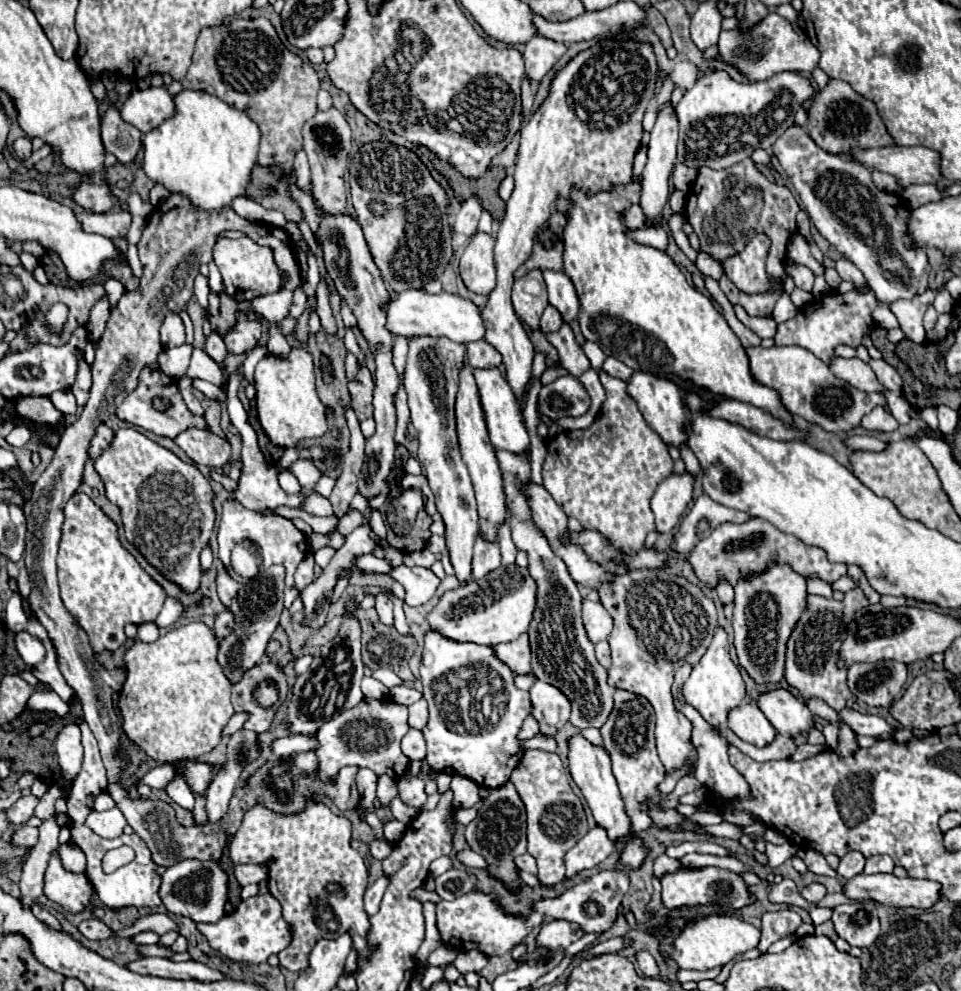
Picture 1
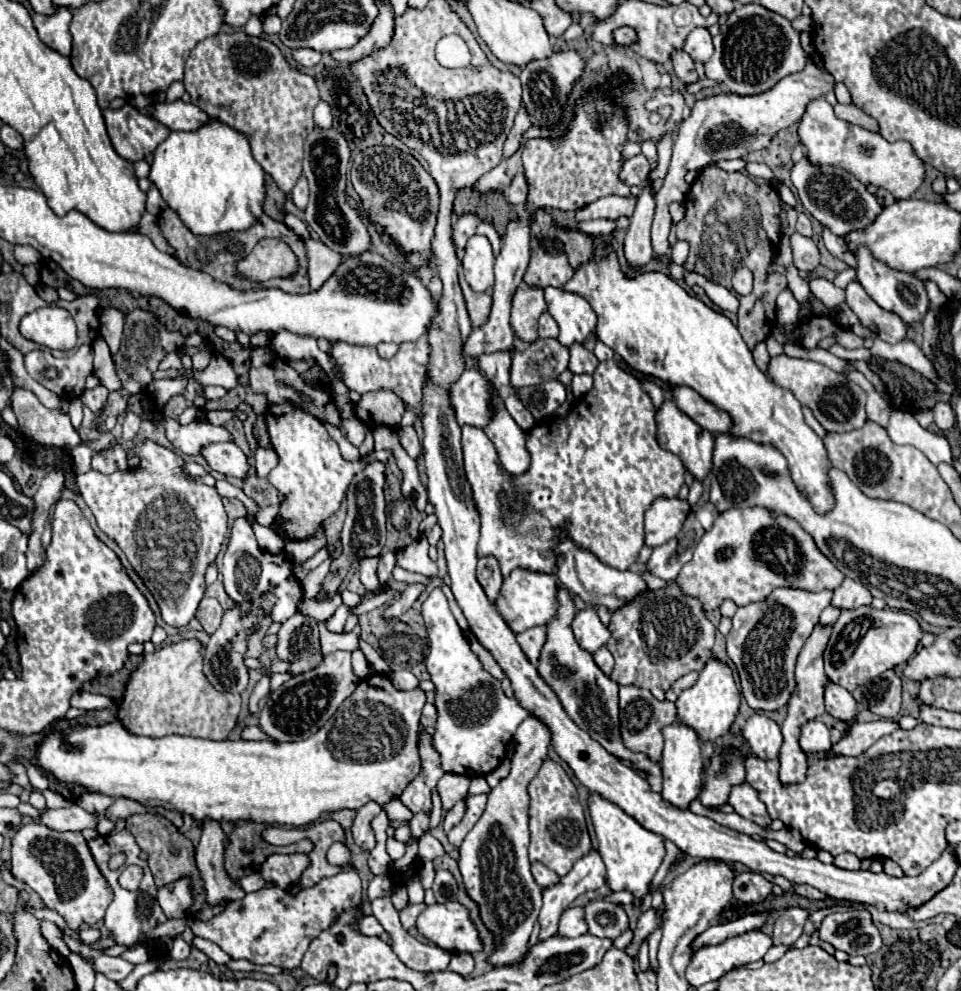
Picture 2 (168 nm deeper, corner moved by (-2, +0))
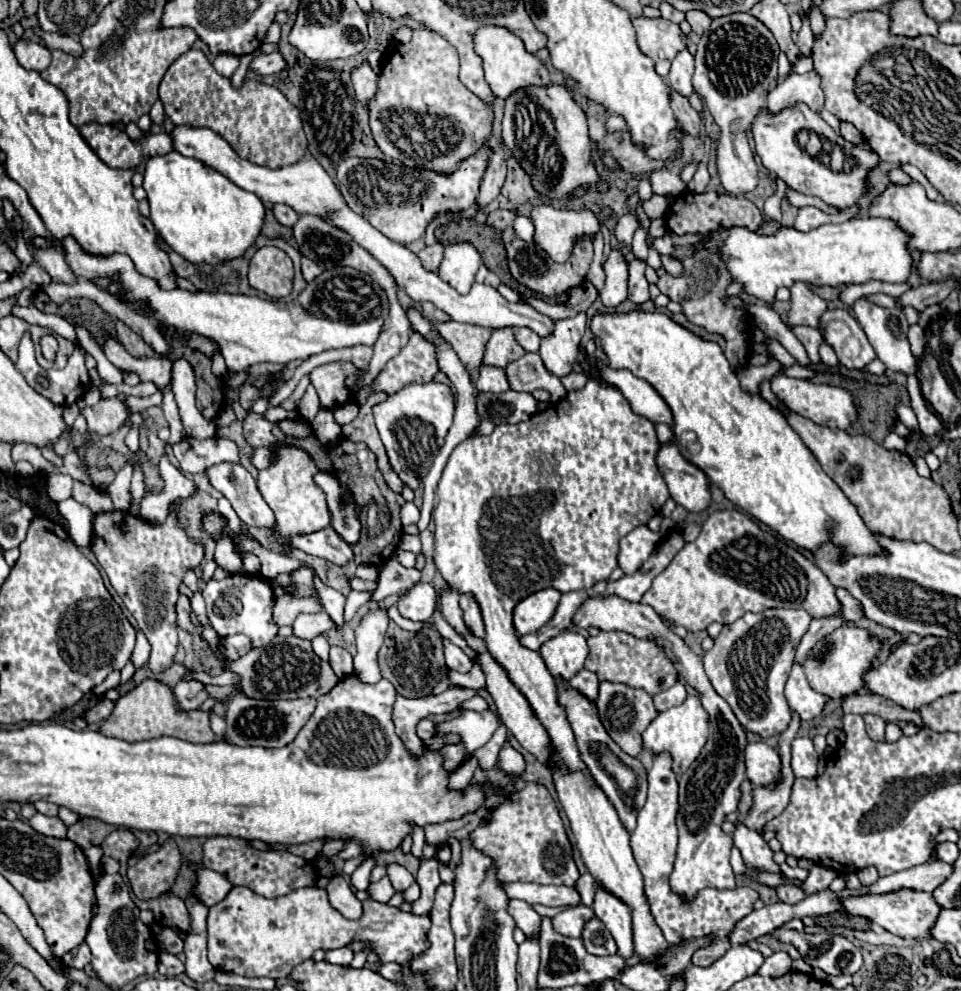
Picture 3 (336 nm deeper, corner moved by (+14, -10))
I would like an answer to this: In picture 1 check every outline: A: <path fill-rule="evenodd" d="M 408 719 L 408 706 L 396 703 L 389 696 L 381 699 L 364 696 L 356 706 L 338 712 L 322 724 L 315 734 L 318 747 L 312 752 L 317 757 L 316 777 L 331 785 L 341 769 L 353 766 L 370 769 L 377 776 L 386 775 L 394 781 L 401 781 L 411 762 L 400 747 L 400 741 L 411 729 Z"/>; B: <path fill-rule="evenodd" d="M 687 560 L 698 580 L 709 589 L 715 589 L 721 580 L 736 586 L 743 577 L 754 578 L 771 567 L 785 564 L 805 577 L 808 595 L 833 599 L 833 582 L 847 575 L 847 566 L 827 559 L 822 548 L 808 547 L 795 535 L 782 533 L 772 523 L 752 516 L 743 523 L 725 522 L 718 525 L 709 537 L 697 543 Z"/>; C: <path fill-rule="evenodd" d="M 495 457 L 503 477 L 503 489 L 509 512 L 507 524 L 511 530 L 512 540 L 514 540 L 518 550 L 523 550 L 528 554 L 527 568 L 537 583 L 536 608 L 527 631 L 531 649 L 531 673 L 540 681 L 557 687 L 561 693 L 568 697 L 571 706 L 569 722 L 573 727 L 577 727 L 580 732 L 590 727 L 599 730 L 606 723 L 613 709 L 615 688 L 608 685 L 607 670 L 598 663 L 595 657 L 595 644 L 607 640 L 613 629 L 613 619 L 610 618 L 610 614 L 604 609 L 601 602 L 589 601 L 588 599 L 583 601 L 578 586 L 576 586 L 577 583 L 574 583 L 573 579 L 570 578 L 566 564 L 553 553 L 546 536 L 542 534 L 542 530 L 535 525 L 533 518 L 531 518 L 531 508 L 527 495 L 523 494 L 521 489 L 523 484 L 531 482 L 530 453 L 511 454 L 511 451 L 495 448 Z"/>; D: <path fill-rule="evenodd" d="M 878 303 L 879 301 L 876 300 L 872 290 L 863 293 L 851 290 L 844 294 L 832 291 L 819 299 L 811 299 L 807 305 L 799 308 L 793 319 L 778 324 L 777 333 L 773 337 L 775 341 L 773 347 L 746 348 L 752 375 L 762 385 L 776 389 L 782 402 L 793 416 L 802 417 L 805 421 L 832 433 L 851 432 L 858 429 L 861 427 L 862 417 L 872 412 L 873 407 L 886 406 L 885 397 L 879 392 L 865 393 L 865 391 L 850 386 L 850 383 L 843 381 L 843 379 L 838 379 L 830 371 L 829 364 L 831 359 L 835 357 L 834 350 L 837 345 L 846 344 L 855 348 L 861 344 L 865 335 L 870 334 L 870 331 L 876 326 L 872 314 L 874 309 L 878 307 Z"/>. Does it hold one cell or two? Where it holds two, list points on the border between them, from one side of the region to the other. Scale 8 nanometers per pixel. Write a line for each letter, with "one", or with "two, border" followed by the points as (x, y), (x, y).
A: one
B: two, border (806, 579), (812, 576), (827, 580), (831, 584)
C: two, border (583, 601), (580, 607), (581, 622), (587, 638), (594, 644)
D: two, border (774, 344), (801, 346), (828, 364)

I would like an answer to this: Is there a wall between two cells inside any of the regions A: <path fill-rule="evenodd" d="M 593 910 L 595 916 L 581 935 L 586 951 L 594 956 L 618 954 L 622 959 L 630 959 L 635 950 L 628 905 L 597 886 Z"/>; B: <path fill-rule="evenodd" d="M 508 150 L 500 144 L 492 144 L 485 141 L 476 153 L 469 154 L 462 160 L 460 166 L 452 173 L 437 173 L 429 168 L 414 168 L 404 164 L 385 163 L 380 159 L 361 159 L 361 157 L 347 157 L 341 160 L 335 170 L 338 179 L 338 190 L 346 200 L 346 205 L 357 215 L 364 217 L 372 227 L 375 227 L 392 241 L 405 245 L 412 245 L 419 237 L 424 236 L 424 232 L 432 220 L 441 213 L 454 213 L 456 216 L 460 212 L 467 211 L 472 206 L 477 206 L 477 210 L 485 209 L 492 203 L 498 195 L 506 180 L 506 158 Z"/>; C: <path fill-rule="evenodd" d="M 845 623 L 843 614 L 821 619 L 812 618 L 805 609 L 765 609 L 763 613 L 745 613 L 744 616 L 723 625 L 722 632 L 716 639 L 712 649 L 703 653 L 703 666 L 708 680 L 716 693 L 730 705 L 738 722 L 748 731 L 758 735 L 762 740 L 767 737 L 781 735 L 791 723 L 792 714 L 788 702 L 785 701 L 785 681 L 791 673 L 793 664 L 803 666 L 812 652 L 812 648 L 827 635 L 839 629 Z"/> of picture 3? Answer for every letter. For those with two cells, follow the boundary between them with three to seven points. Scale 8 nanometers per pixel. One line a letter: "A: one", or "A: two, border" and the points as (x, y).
A: two, border (594, 916), (611, 935), (616, 945), (617, 953)
B: two, border (492, 144), (487, 167), (479, 184), (475, 205)
C: two, border (813, 618), (795, 646), (792, 656), (794, 663)

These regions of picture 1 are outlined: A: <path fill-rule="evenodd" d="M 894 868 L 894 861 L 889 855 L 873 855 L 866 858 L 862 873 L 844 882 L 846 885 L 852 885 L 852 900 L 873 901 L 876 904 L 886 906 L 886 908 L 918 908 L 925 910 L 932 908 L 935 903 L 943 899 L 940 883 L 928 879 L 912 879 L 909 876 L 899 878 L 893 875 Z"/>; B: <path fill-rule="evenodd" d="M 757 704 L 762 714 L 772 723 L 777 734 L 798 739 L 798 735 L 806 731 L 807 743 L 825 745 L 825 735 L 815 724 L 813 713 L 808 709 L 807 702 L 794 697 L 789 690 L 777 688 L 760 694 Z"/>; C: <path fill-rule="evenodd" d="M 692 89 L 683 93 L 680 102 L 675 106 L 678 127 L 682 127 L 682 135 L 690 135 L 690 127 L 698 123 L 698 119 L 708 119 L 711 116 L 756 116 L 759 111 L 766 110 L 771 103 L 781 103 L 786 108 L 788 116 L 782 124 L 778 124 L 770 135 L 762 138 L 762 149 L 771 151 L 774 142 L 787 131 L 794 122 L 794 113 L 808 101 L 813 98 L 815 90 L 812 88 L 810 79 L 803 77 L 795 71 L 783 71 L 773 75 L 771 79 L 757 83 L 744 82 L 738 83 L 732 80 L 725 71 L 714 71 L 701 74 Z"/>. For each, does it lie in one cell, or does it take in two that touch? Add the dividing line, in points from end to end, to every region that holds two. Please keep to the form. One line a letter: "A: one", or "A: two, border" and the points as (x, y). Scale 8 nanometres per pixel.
A: two, border (862, 873), (877, 872), (891, 873)
B: one
C: one

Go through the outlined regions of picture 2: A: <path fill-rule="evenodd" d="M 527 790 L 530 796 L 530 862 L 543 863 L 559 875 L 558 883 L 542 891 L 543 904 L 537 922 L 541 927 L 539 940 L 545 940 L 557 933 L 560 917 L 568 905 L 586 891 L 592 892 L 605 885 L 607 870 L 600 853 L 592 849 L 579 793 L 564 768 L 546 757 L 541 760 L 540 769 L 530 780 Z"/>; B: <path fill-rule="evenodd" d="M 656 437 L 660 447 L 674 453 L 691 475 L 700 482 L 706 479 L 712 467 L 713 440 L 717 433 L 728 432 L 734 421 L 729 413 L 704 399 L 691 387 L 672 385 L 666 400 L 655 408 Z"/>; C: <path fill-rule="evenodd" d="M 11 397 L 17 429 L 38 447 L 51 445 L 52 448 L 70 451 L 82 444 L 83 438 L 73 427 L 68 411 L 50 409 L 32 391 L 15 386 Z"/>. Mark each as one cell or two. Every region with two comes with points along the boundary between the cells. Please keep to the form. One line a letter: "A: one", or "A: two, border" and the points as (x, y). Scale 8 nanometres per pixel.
A: two, border (591, 848), (565, 874), (559, 877)
B: two, border (668, 397), (670, 396), (681, 410), (713, 436)
C: one

